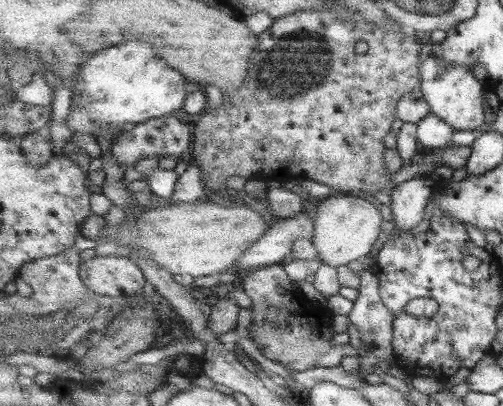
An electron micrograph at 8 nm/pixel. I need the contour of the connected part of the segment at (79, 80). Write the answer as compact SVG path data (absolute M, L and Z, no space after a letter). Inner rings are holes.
M133 40L107 48L89 57L79 68L74 78L77 94L73 95L73 108L66 122L74 132L97 138L95 134L100 130L125 129L152 118L171 115L183 109L185 97L189 94L185 78L183 73L159 59L149 43Z

